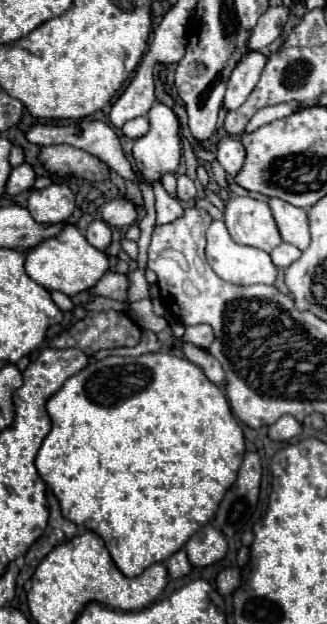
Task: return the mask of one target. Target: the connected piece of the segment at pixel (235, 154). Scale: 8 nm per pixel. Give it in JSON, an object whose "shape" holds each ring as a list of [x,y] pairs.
{"shape":[[[223,138],[219,142],[217,162],[225,168],[225,172],[229,176],[237,176],[237,172],[241,172],[243,162],[245,162],[245,148],[243,148],[243,144],[239,140],[235,140],[235,138]]]}

